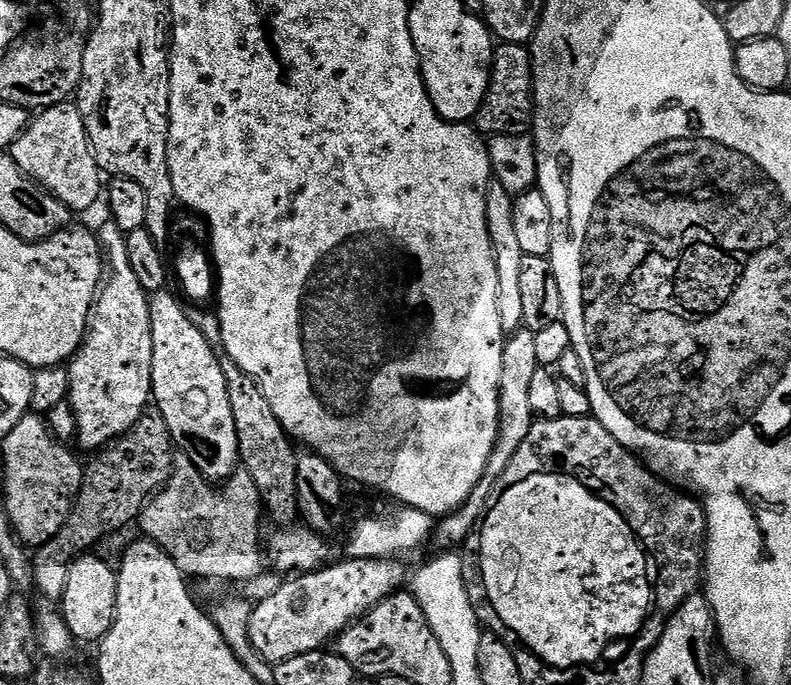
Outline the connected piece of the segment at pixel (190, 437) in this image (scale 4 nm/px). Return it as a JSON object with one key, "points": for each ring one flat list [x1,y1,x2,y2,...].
{"points":[[171,290,154,292,150,296,150,334,154,334,152,400,155,411,172,432,173,445,194,462,205,480,223,482,241,467,226,375,218,352,190,322,185,305,177,296]]}

